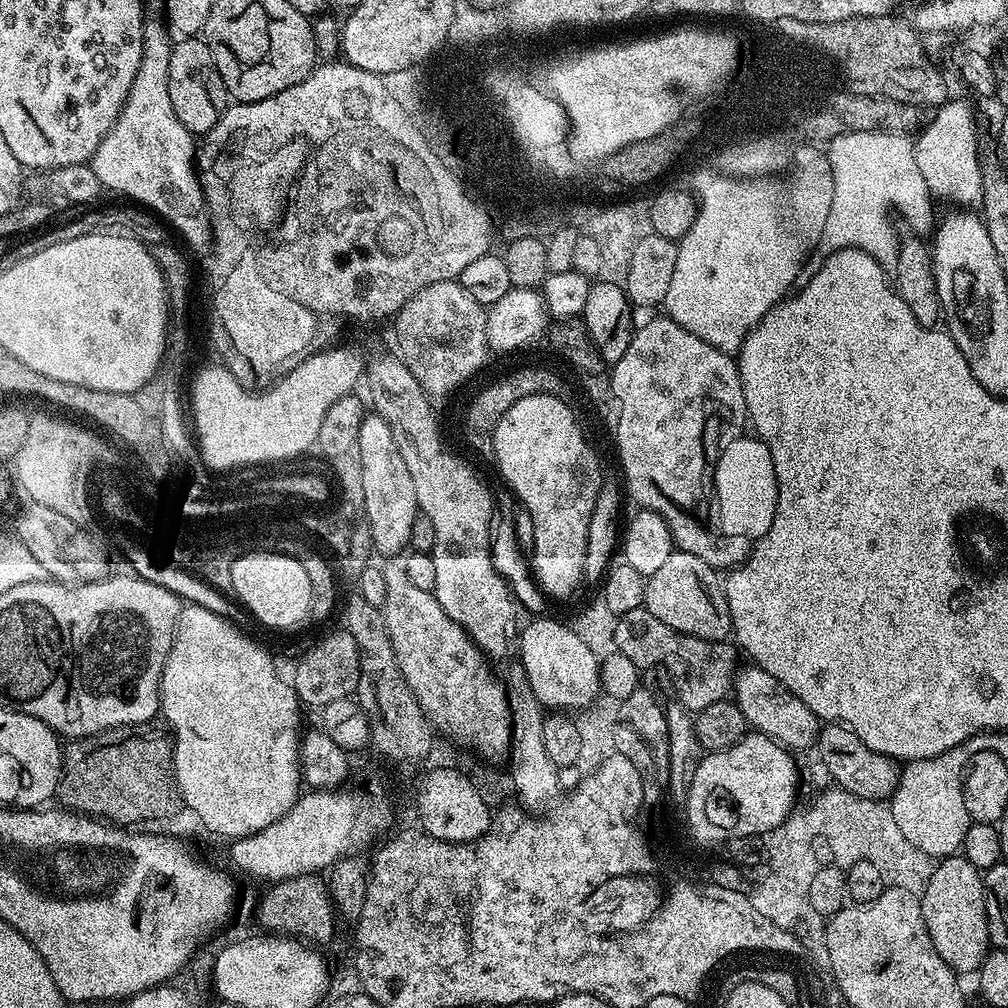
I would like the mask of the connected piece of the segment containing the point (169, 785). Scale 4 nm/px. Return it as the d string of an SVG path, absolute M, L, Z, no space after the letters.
M127 724L121 728L107 728L93 736L69 739L62 748L64 767L60 769L59 803L65 809L103 818L117 826L148 826L151 820L168 820L182 812L184 799L180 796L176 774L172 771L173 741L163 727L152 727L156 726Z

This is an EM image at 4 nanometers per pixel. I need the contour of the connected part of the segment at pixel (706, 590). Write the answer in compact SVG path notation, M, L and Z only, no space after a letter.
M673 550L666 563L646 577L644 585L646 594L642 607L654 614L654 618L666 622L666 626L703 640L727 641L732 636L730 606L726 602L721 573L702 562L698 554Z

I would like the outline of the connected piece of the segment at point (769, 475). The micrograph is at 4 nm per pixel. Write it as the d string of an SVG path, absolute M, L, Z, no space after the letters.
M750 438L750 446L746 446L734 460L728 460L728 466L720 466L720 470L716 470L716 520L722 522L722 528L732 532L734 536L752 536L757 541L770 530L777 502L778 482L770 450L763 440Z

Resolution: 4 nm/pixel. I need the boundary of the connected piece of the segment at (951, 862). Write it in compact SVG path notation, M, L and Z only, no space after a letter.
M962 854L943 857L930 874L930 880L920 896L920 905L934 950L938 950L953 972L975 973L990 951L981 869L972 865Z

